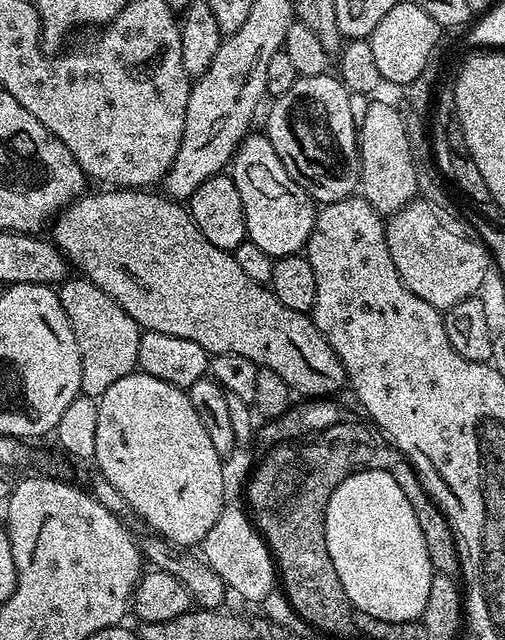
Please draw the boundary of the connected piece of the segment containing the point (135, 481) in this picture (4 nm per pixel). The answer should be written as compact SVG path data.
M139 370L126 374L126 378L118 378L118 382L114 382L114 386L110 386L110 390L106 390L98 398L98 431L94 450L96 451L94 464L100 467L97 468L99 475L104 476L106 482L110 482L122 494L122 498L126 498L126 502L139 514L145 525L148 523L152 527L149 529L156 536L180 550L192 550L195 544L196 547L203 545L206 534L210 534L214 522L218 522L218 514L226 506L222 486L222 453L214 450L214 445L206 434L206 426L202 426L202 418L198 418L198 410L194 410L194 402L190 402L185 389L174 386L170 382L162 382L162 378L154 378Z

